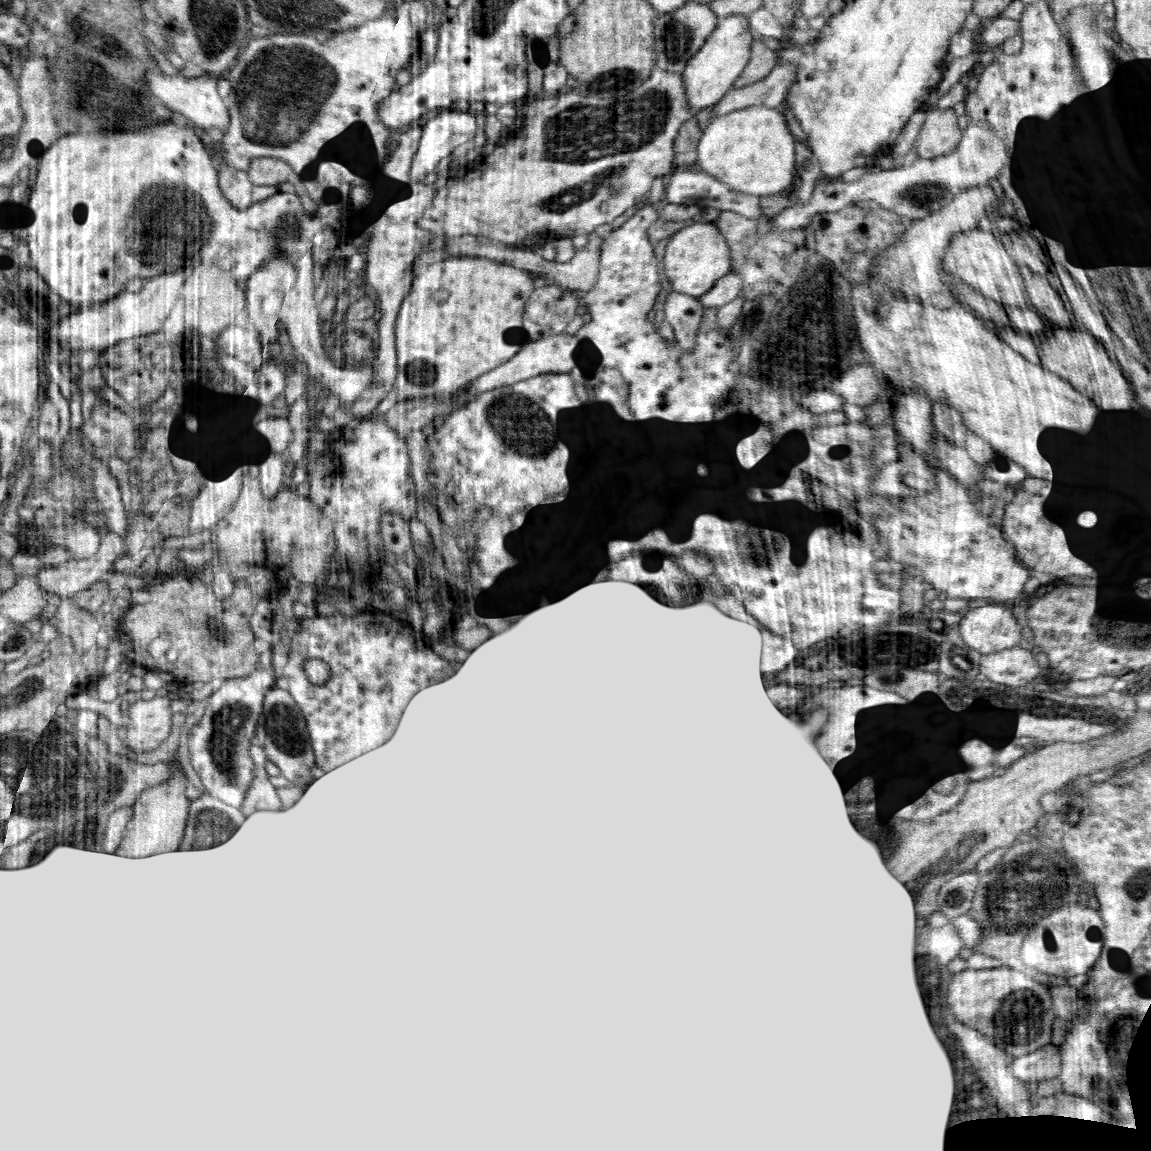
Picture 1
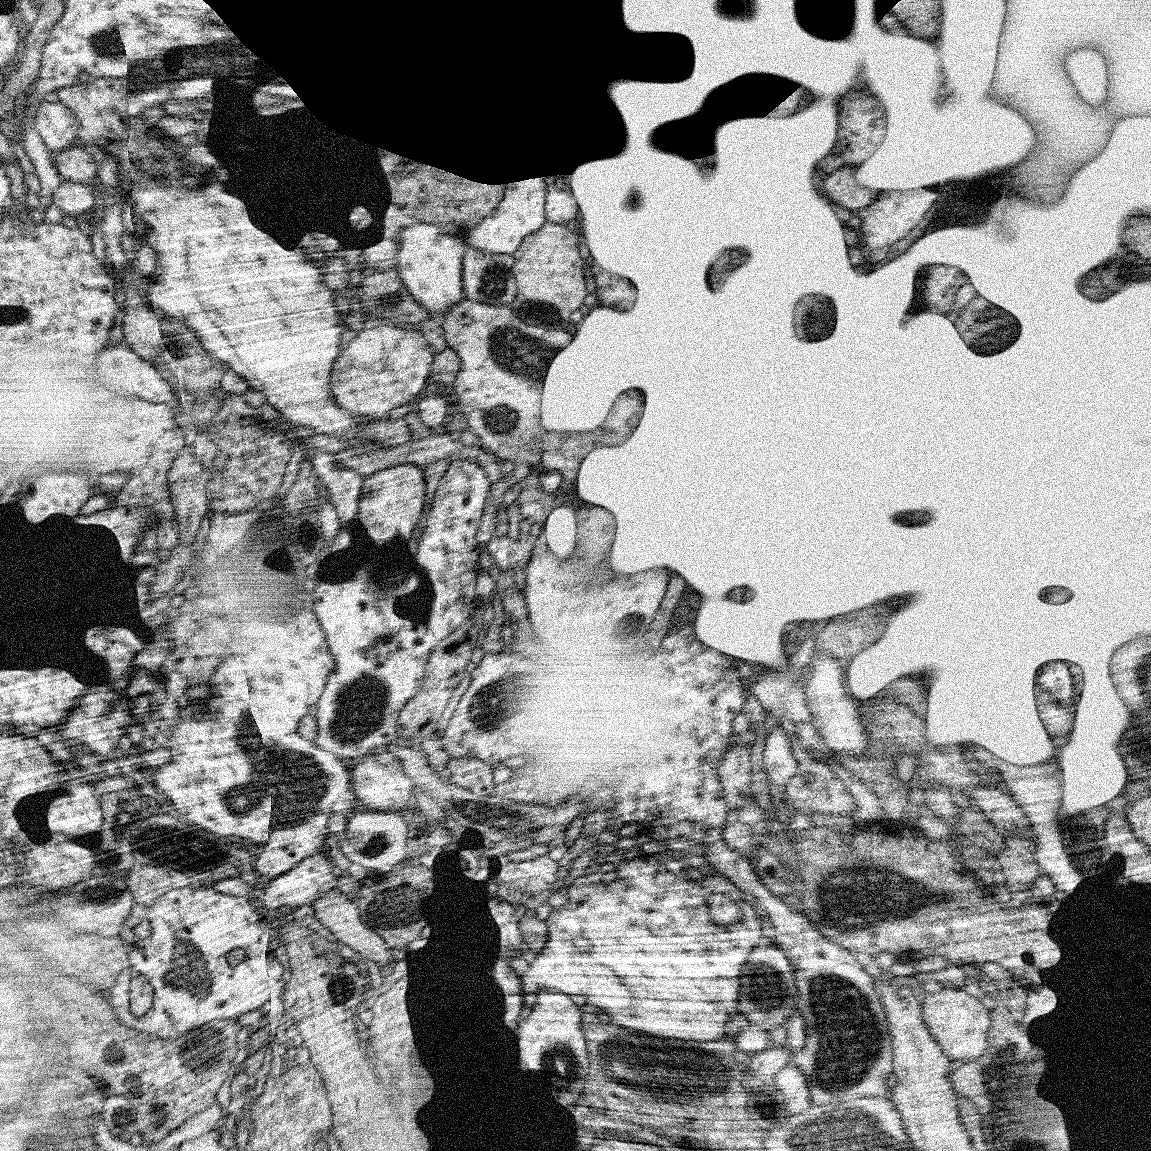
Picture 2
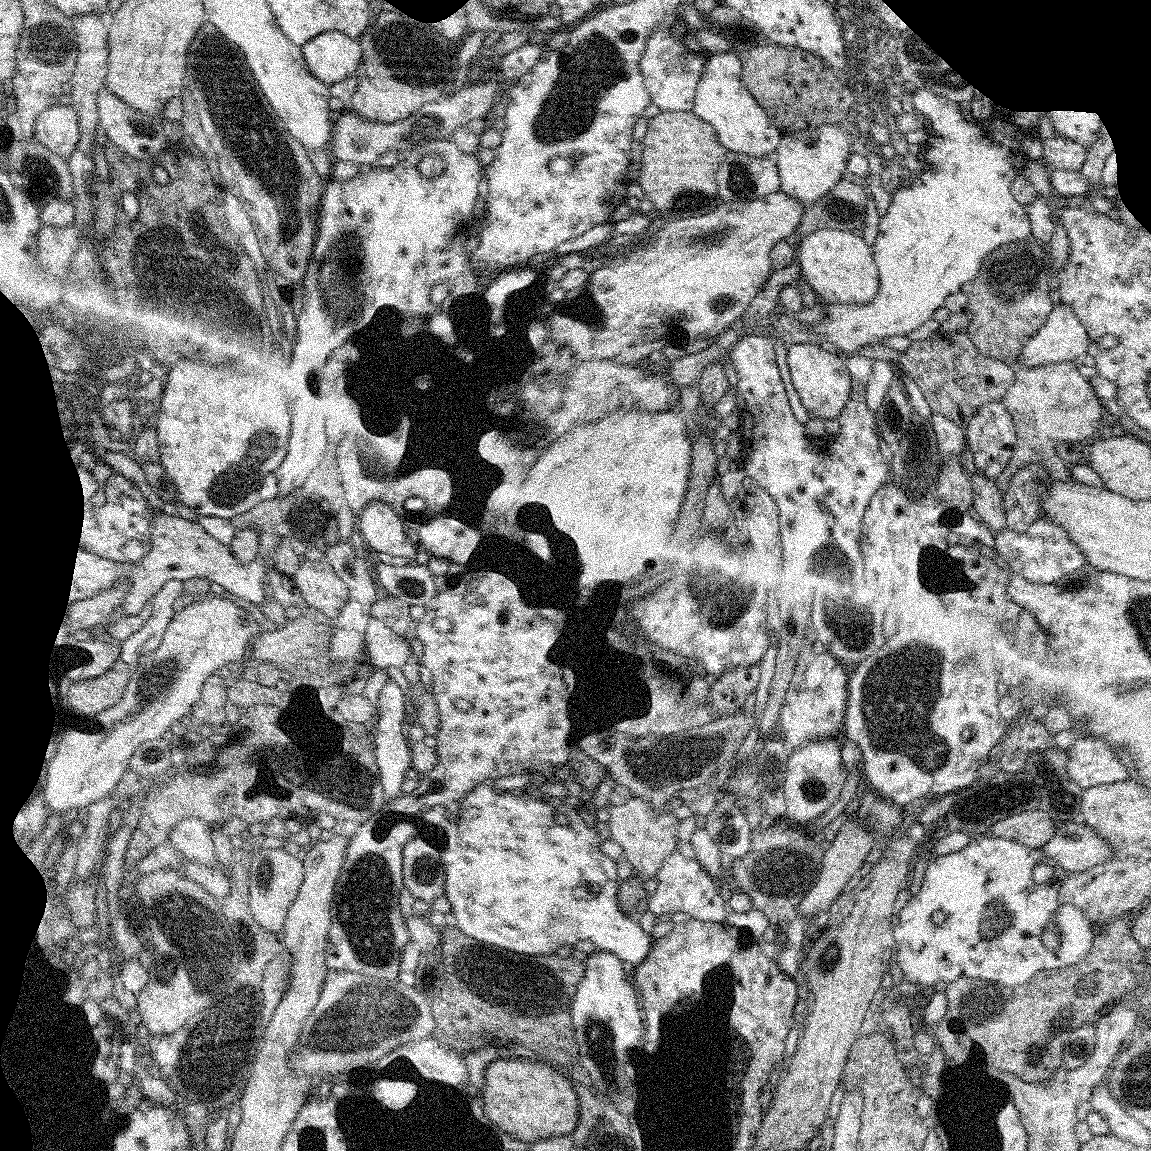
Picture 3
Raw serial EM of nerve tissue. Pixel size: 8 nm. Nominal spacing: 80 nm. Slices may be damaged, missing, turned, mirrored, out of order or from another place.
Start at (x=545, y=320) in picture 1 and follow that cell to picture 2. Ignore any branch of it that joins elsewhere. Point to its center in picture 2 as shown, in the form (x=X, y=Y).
(x=508, y=556)

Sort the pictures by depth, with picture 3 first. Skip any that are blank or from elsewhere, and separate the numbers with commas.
3, 2, 1

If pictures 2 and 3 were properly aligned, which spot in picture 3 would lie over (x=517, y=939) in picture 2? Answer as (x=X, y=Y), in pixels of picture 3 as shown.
(x=652, y=902)

